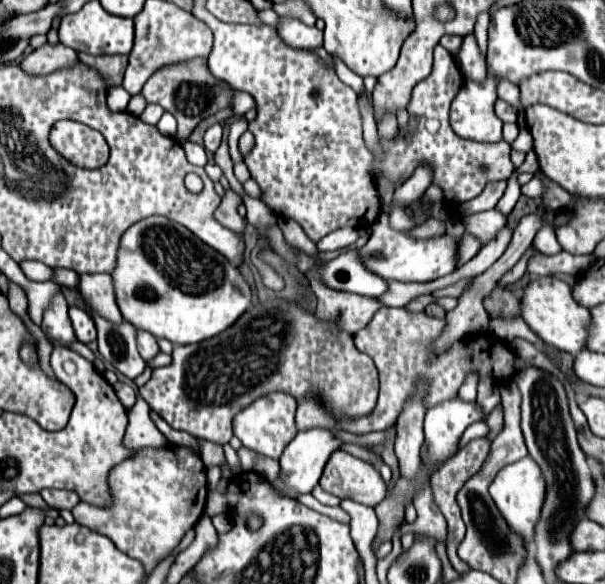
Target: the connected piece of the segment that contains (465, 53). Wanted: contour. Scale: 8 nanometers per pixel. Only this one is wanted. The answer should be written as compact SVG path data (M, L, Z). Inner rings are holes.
M467 35L463 39L463 47L455 55L455 59L457 59L457 63L459 63L465 77L477 79L477 81L485 79L485 57L479 53L475 35Z

